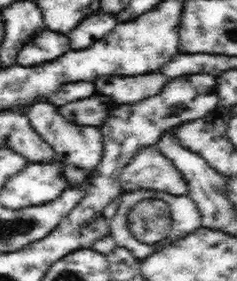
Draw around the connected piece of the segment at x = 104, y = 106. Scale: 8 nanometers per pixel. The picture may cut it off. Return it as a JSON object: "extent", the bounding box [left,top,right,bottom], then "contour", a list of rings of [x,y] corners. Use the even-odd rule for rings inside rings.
{"extent":[58,96,110,126],"contour":[[[94,96],[58,107],[64,119],[80,126],[100,126],[108,118],[110,102],[106,96]]]}

